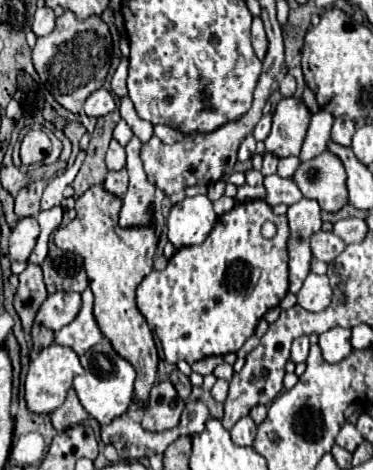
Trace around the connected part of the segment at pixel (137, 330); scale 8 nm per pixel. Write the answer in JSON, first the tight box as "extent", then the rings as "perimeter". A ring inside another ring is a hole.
{"extent":[55,186,157,410],"perimeter":[[[103,186],[89,188],[75,200],[77,216],[65,228],[55,232],[59,248],[73,250],[85,260],[89,286],[95,294],[93,314],[105,338],[111,340],[115,352],[129,360],[137,372],[133,404],[129,410],[139,410],[149,404],[149,392],[157,380],[157,348],[147,320],[137,310],[135,290],[141,280],[153,270],[153,256],[157,250],[157,236],[153,228],[121,228],[117,224],[121,200],[111,196]]]}

